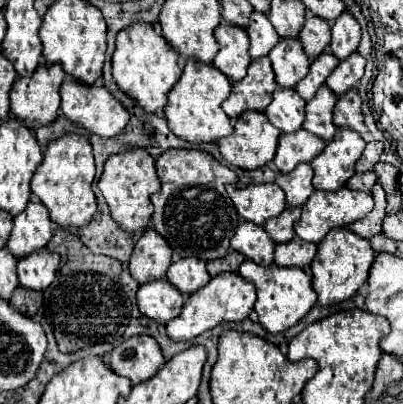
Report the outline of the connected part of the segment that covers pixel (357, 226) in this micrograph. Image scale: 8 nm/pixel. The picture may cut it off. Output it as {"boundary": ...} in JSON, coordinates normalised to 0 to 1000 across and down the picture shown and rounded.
{"boundary":[[[940,453],[926,468],[926,493],[931,493],[926,522],[901,547],[881,547],[866,562],[876,577],[886,577],[901,592],[921,592],[935,577],[945,577],[945,552],[950,552],[950,537],[955,537],[955,502],[960,498],[955,498],[955,473],[950,473],[950,463]]]}

